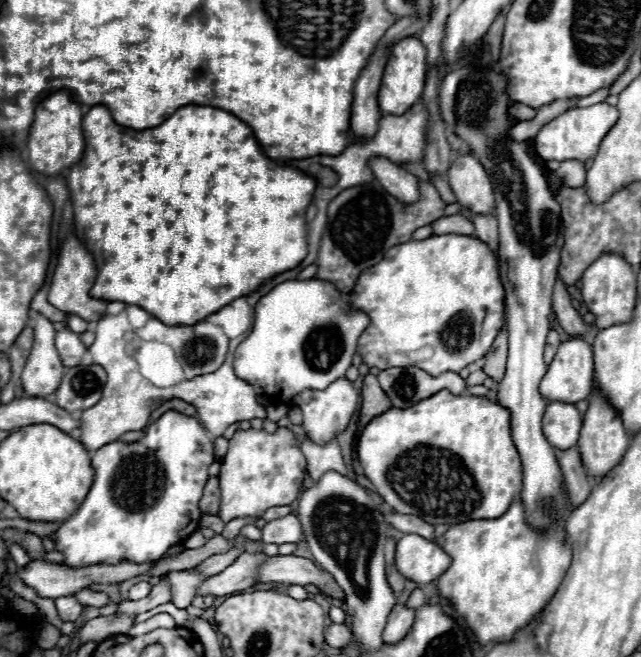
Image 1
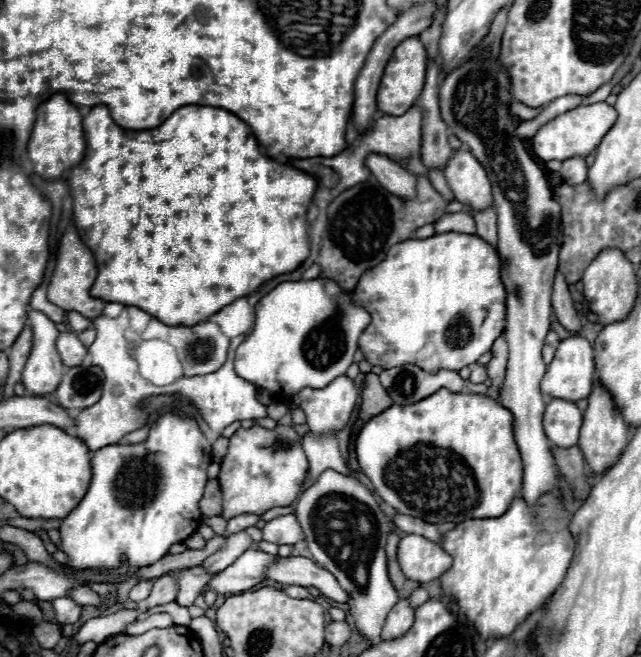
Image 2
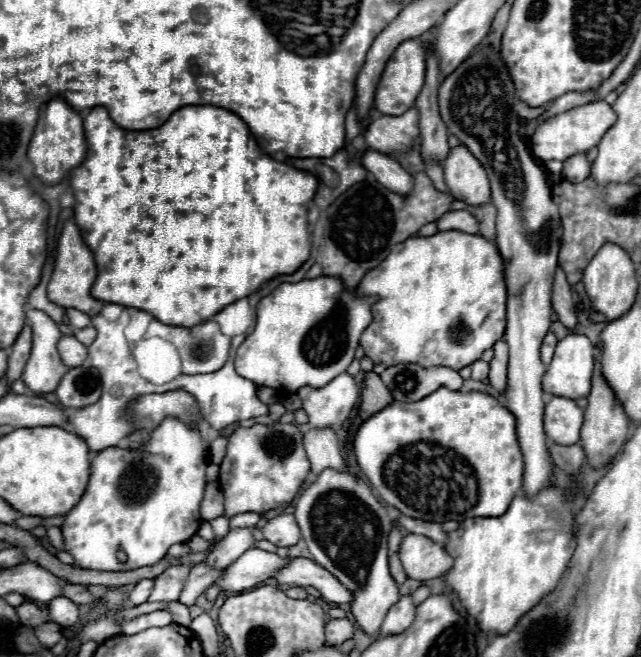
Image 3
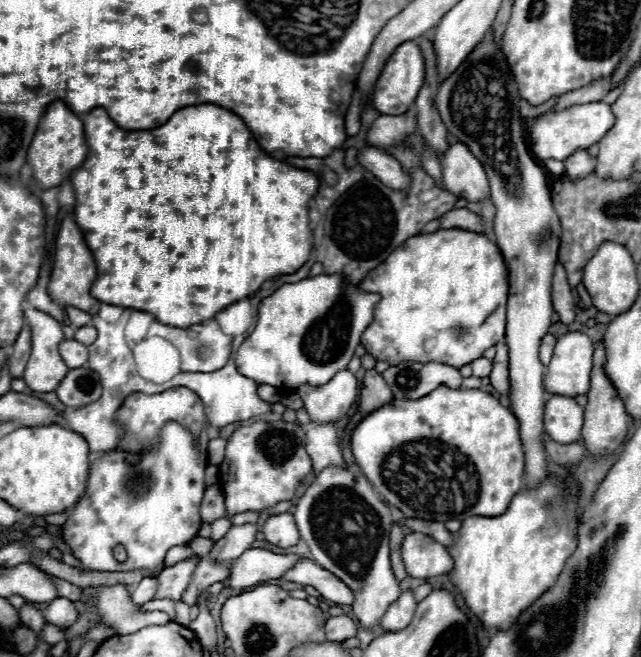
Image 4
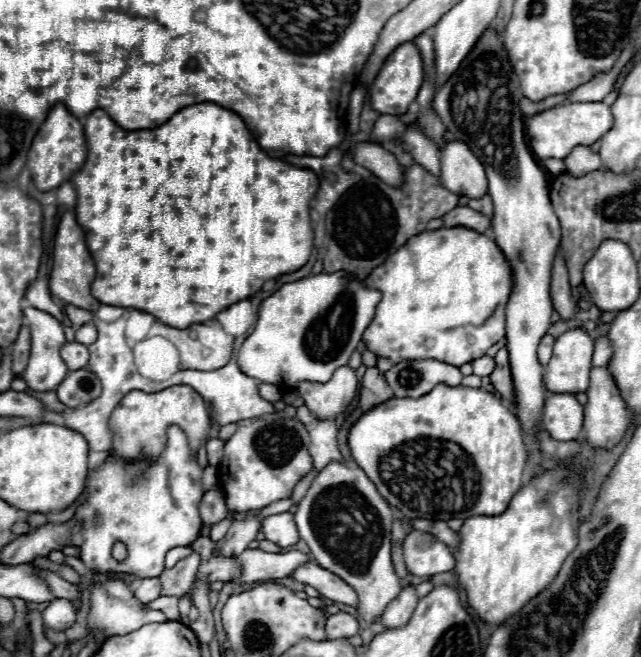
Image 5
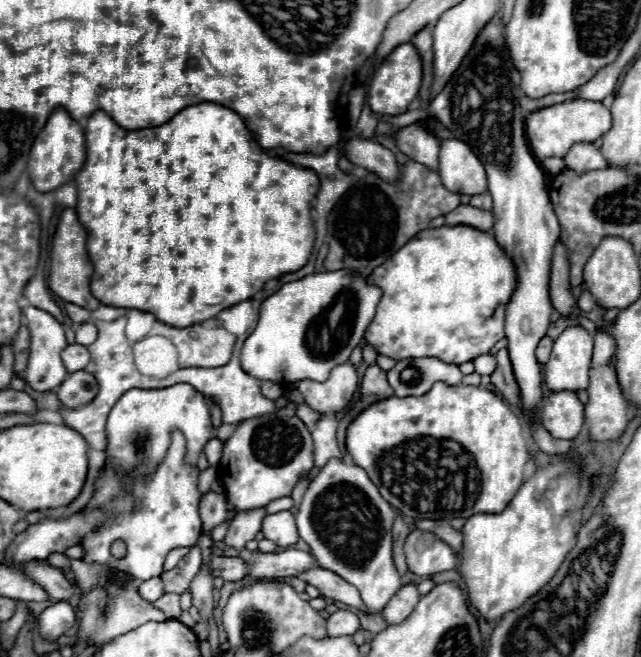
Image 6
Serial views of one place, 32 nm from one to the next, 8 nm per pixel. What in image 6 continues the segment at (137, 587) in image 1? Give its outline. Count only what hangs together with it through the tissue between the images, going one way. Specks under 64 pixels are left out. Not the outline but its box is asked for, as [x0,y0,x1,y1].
[138,578,164,602]

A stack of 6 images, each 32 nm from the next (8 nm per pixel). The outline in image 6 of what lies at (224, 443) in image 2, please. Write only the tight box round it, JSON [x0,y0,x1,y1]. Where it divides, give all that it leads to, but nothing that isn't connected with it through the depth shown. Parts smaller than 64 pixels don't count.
[206,438,222,466]

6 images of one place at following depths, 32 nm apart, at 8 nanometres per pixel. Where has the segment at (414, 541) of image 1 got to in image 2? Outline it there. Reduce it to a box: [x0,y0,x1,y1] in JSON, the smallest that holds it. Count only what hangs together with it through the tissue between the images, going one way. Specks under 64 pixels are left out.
[398,534,452,584]

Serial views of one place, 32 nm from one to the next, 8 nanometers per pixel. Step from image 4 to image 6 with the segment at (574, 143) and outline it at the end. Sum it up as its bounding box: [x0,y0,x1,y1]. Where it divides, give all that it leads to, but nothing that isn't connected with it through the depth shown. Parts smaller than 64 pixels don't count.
[526,100,612,158]

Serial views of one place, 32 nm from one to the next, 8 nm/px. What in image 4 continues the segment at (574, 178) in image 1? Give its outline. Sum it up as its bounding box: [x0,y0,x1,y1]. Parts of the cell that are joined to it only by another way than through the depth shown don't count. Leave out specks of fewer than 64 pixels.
[564,150,598,178]

